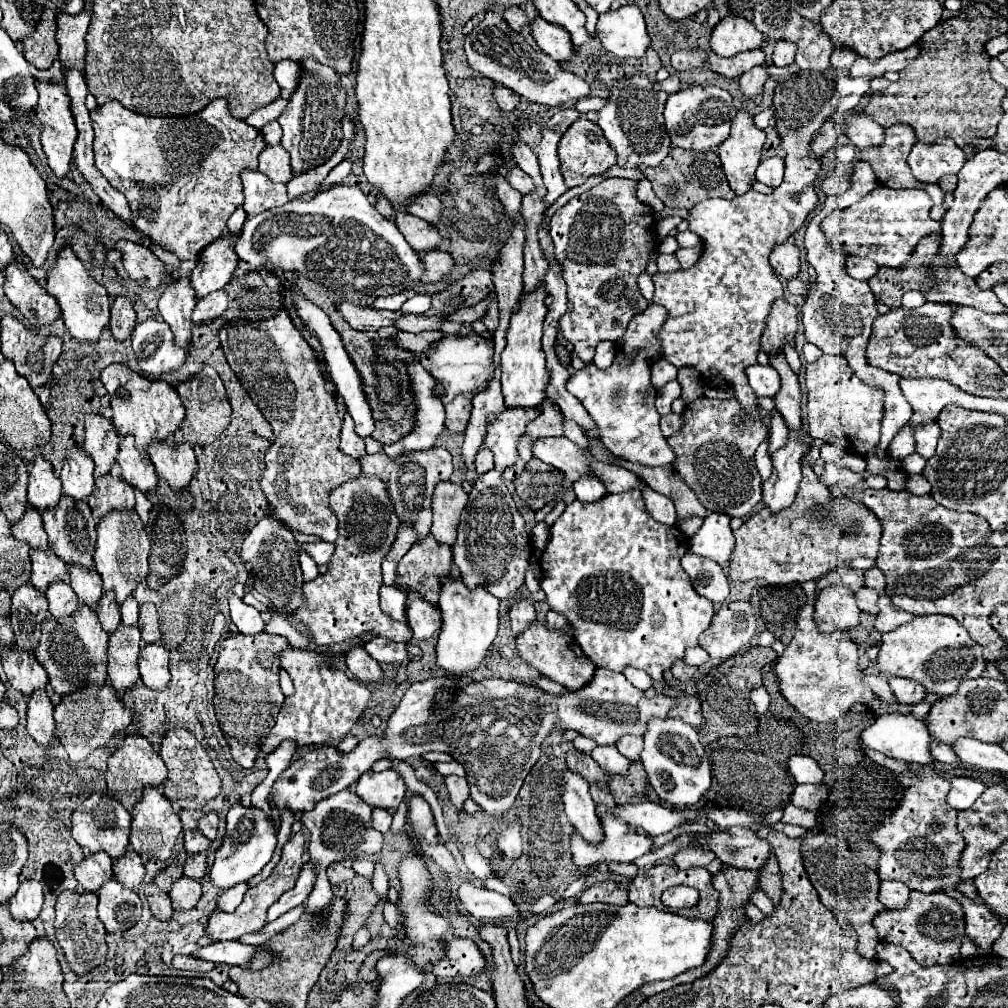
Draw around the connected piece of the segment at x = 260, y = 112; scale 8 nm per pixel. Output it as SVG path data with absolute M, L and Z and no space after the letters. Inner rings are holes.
M278 97L278 99L272 101L270 105L266 105L266 107L262 107L262 109L256 109L256 113L248 115L246 121L248 121L248 125L252 125L252 127L256 127L256 129L262 129L266 123L276 121L276 119L280 117L280 113L286 109L286 105L288 105L288 99Z

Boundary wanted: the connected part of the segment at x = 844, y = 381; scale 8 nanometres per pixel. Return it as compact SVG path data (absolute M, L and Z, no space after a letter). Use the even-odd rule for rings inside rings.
M822 355L818 361L810 363L806 367L806 387L808 387L810 435L814 439L824 439L826 443L834 443L834 445L842 447L844 451L850 451L850 453L866 457L868 469L884 473L884 477L888 479L888 487L894 489L894 491L900 491L900 481L904 481L904 477L906 477L900 461L894 461L890 457L888 457L888 461L880 461L872 453L872 449L876 449L876 441L880 437L880 421L882 421L884 402L882 391L866 385L864 381L860 381L852 373L852 369L848 367L848 361L844 361L844 357L840 357L840 355Z

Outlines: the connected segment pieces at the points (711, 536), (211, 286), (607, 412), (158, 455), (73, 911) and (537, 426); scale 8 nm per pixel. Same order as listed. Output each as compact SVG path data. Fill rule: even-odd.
M724 513L706 515L704 525L690 539L690 551L716 561L718 565L726 565L734 551L734 535L730 527L730 517Z
M226 235L220 241L208 245L204 253L200 253L196 267L190 273L190 287L198 299L212 291L220 291L232 279L232 273L238 265L234 241L234 235Z
M650 305L628 323L628 331L624 333L626 337L618 341L616 359L608 369L598 371L596 365L588 365L582 371L576 371L566 383L566 389L580 399L590 417L596 421L604 447L615 456L646 467L666 467L676 461L676 455L658 425L660 415L654 407L656 389L650 383L652 363L648 363L660 357L658 331L666 315L664 307Z
M156 443L148 447L148 455L156 467L160 479L168 481L168 485L182 493L188 489L194 473L196 473L196 455L190 445L172 445L172 443Z
M62 891L56 901L56 941L60 943L70 969L76 975L88 975L106 961L108 945L104 923L98 919L98 897L88 891Z
M546 397L540 417L536 417L534 421L528 423L526 435L524 435L524 439L520 439L520 449L518 449L520 459L516 461L516 465L512 465L512 469L504 471L504 477L518 477L524 471L524 465L532 459L530 443L536 437L548 437L548 435L560 437L560 435L564 435L564 423L562 421L564 421L564 413L560 411L560 407L550 397Z

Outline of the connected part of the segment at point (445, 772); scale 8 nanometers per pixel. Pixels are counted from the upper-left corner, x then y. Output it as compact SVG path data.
M453 760L451 762L435 762L437 771L442 777L448 777L448 775L460 775L460 777L466 777L466 771L462 764Z

